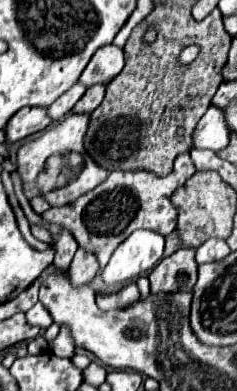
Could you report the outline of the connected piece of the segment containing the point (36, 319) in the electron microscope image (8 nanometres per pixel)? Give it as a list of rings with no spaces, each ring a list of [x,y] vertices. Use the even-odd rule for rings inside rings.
[[[36,302],[28,312],[26,312],[26,322],[30,326],[38,326],[42,330],[46,330],[50,324],[52,324],[52,318],[48,316],[48,310],[42,308],[40,302]]]

